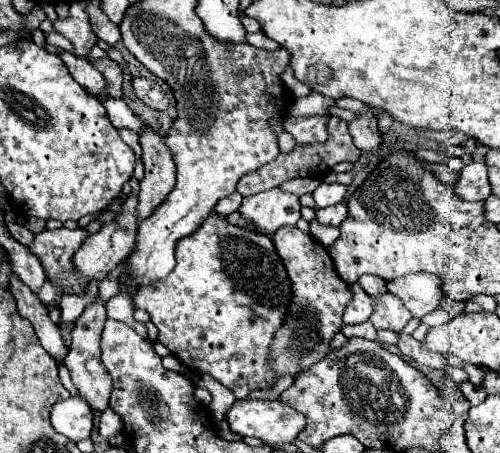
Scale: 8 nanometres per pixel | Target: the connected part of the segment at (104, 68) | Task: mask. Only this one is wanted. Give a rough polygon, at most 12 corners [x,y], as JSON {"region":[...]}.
{"region":[[101,60],[97,70],[107,78],[101,96],[121,98],[121,68],[113,60]]}

